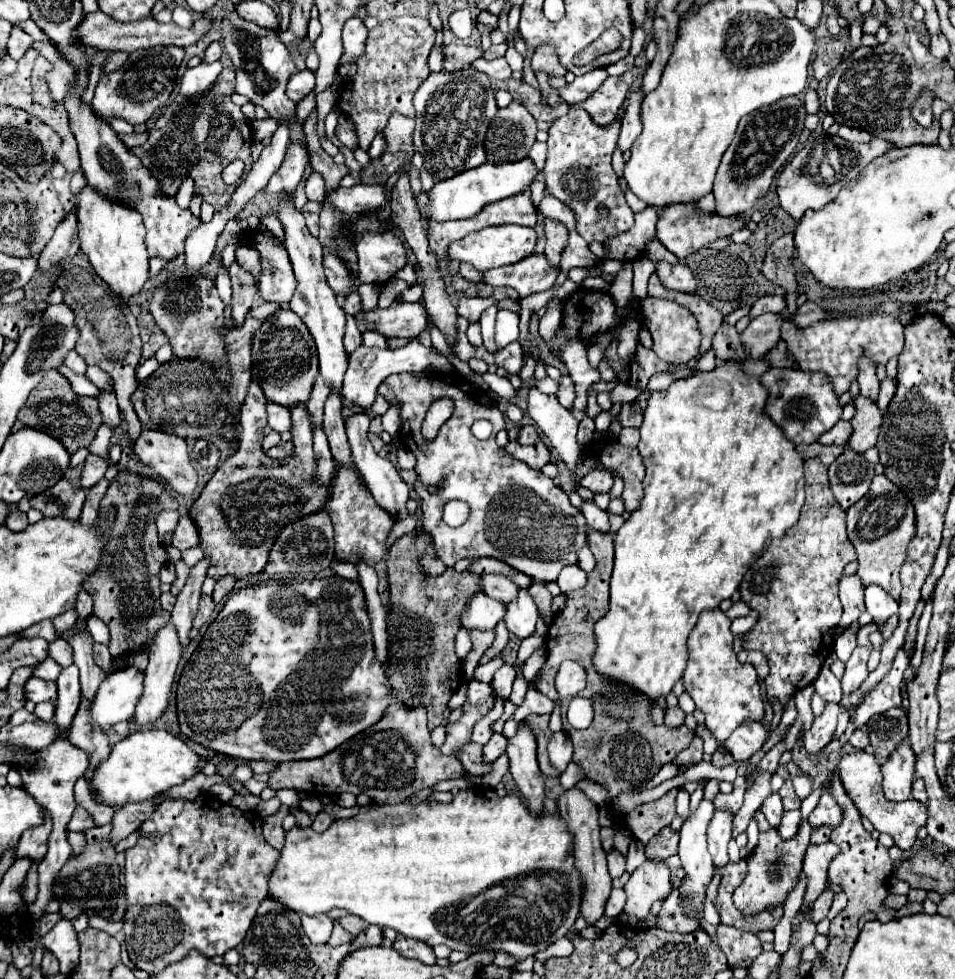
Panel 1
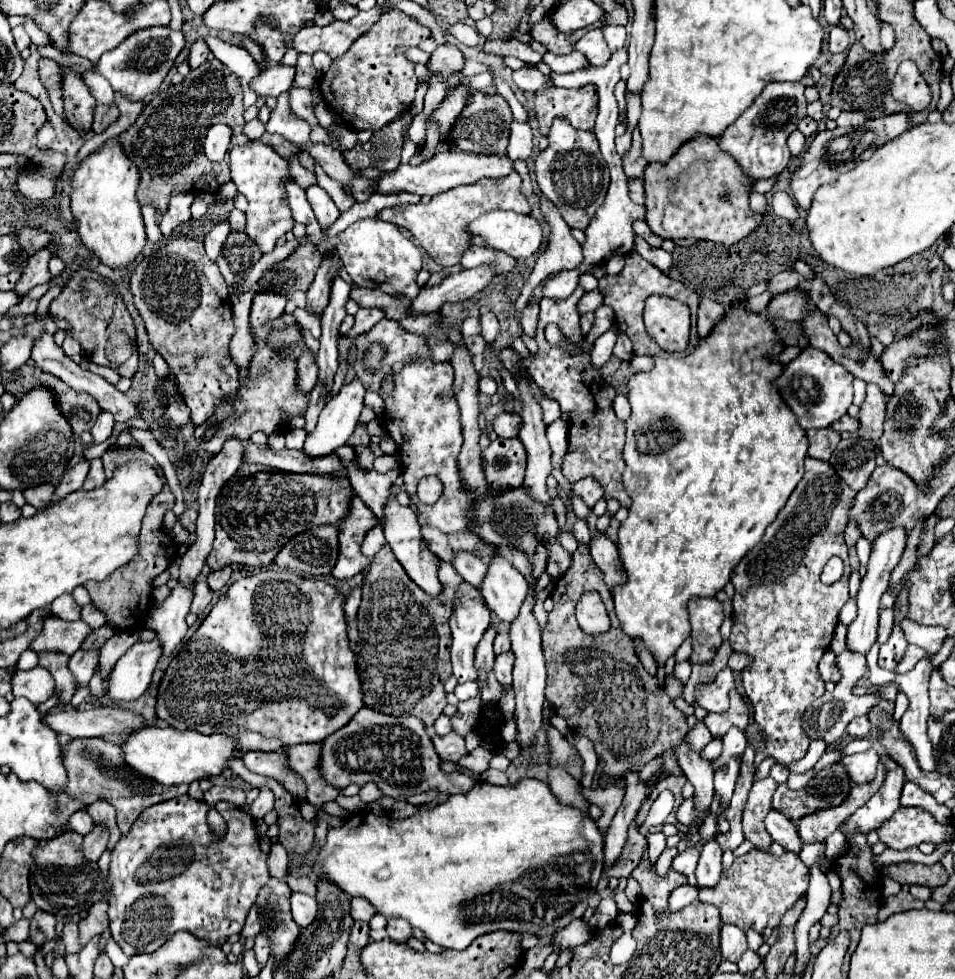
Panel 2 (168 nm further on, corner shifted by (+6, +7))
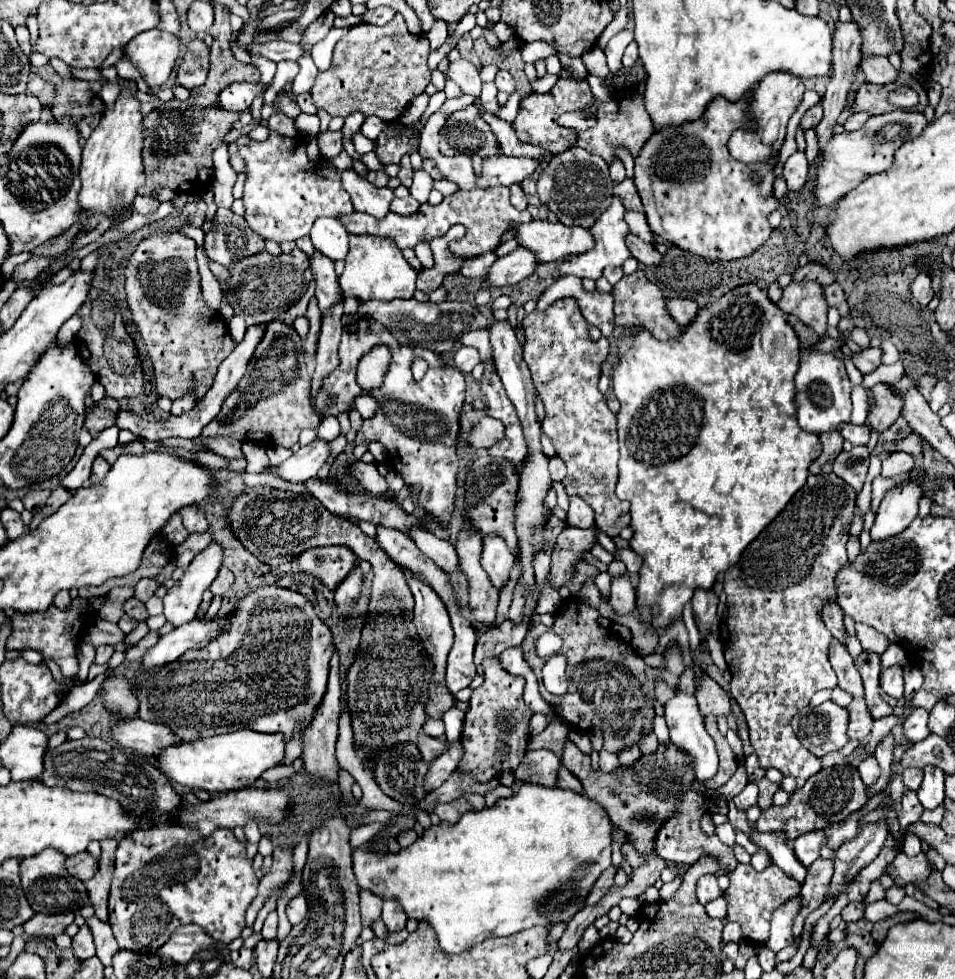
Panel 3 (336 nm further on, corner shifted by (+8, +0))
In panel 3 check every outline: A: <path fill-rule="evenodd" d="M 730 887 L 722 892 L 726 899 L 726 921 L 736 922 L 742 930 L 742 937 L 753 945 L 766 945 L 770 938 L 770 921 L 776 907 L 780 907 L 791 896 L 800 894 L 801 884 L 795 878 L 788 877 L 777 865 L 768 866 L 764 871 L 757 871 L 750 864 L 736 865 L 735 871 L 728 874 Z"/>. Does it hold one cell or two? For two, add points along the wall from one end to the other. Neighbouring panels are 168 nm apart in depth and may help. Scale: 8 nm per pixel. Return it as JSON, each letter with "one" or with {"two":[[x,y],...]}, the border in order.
{"A":"one"}

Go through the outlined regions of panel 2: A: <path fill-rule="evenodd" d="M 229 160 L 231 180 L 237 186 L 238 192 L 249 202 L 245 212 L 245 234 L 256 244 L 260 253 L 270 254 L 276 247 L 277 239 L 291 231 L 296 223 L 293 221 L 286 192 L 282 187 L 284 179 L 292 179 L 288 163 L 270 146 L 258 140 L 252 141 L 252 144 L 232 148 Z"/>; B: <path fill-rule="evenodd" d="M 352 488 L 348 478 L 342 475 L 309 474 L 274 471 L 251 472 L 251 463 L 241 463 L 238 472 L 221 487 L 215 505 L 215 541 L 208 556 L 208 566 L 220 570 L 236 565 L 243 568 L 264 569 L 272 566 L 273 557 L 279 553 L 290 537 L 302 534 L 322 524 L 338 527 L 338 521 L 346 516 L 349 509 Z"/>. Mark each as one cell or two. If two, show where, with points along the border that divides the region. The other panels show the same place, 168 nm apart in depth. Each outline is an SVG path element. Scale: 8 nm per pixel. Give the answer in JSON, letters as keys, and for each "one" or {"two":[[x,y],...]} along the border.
{"A":"one","B":"one"}

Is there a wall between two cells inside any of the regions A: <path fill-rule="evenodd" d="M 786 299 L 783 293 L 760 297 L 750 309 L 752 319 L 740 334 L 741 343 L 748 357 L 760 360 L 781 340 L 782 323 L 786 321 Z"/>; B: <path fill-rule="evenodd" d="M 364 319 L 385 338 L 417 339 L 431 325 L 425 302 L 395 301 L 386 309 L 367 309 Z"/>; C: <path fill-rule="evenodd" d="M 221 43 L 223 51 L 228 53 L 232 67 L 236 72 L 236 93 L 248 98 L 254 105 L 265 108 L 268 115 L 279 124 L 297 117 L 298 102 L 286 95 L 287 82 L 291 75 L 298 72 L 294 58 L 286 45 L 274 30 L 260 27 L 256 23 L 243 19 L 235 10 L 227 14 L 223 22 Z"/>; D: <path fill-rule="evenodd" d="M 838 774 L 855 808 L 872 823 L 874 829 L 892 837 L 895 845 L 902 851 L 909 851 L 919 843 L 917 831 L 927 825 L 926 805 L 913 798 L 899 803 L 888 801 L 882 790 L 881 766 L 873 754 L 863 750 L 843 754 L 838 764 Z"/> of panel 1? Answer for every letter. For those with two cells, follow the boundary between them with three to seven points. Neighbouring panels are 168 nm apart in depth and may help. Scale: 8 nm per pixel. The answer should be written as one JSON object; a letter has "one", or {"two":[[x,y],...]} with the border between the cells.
{"A":{"two":[[784,313],[782,311],[764,312],[752,319]]},"B":"one","C":"one","D":"one"}

